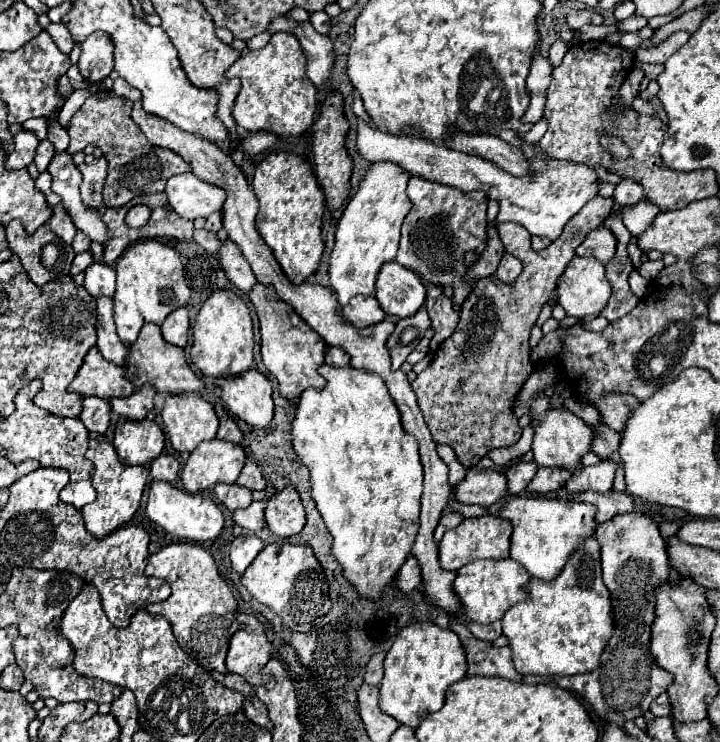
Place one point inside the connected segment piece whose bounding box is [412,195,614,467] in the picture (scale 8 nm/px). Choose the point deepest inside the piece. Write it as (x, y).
(467, 394)

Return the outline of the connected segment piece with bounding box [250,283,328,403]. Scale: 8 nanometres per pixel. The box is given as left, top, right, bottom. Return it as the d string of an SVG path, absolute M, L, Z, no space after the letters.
M256 285L250 293L250 301L256 307L258 319L260 319L260 333L262 333L262 361L266 369L276 377L280 395L298 403L300 395L306 391L306 387L312 389L322 389L324 379L318 373L318 367L324 365L324 355L326 355L326 341L304 323L304 319L288 305L284 303L274 287L270 285Z

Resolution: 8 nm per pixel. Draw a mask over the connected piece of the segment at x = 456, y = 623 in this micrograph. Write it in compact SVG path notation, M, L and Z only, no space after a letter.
M448 617L450 623L448 627L456 631L460 641L466 647L466 657L468 657L468 677L476 675L496 675L512 681L520 681L520 675L514 669L512 663L512 649L510 647L494 647L488 641L476 639L464 621L460 617Z

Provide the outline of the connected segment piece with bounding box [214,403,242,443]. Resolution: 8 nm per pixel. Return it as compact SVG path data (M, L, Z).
M216 403L216 413L218 413L218 419L220 419L220 429L218 429L218 439L224 439L224 441L232 441L232 443L240 443L242 441L242 431L238 429L236 421L224 411L222 403Z

